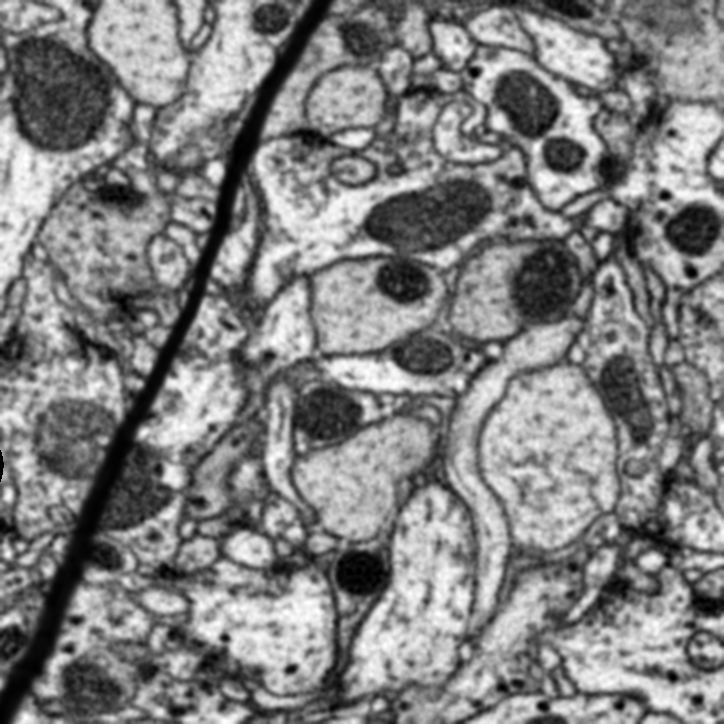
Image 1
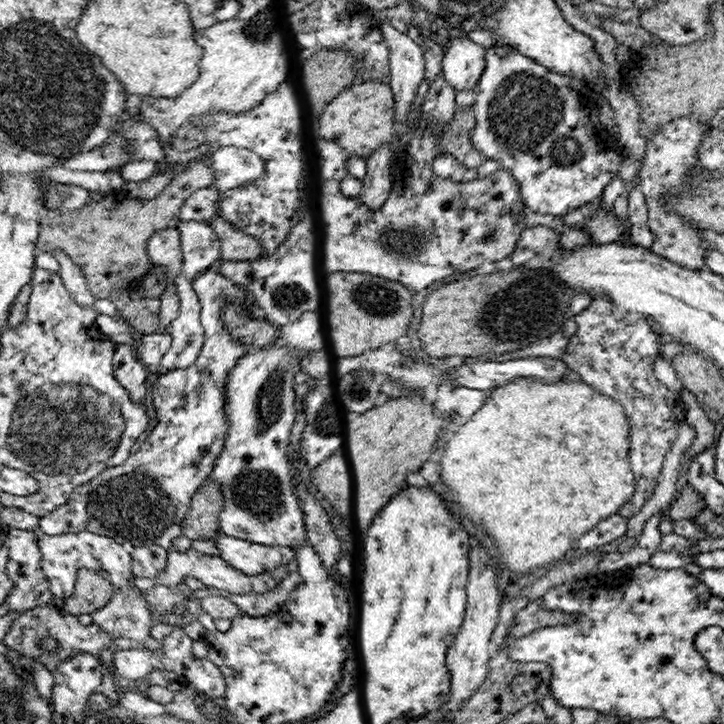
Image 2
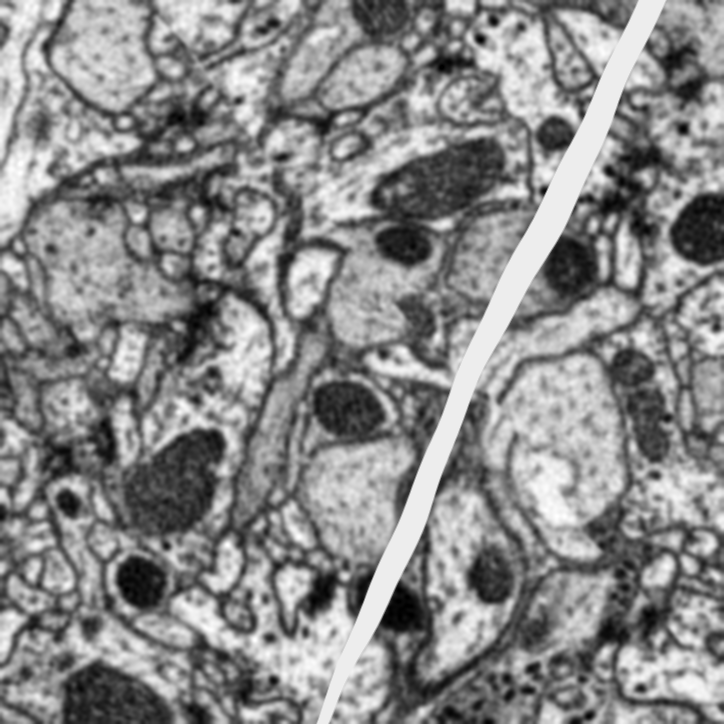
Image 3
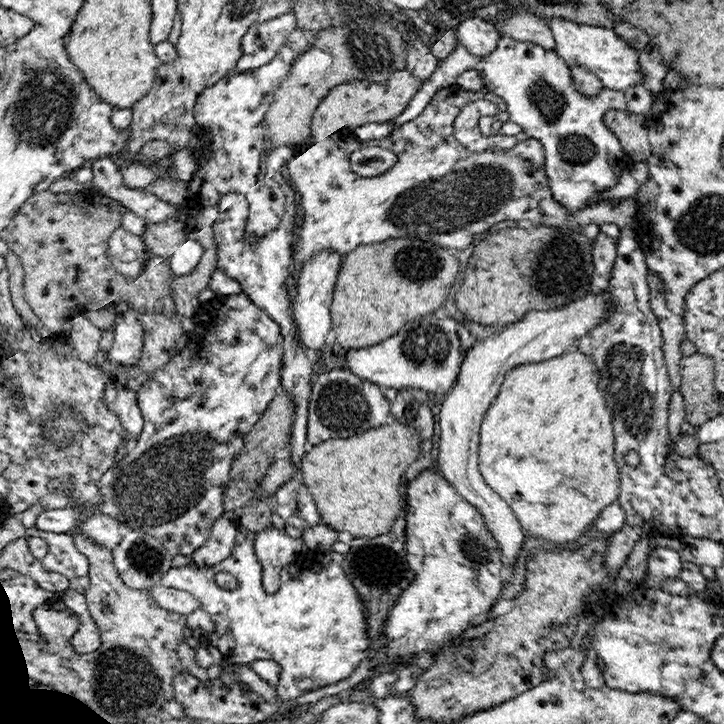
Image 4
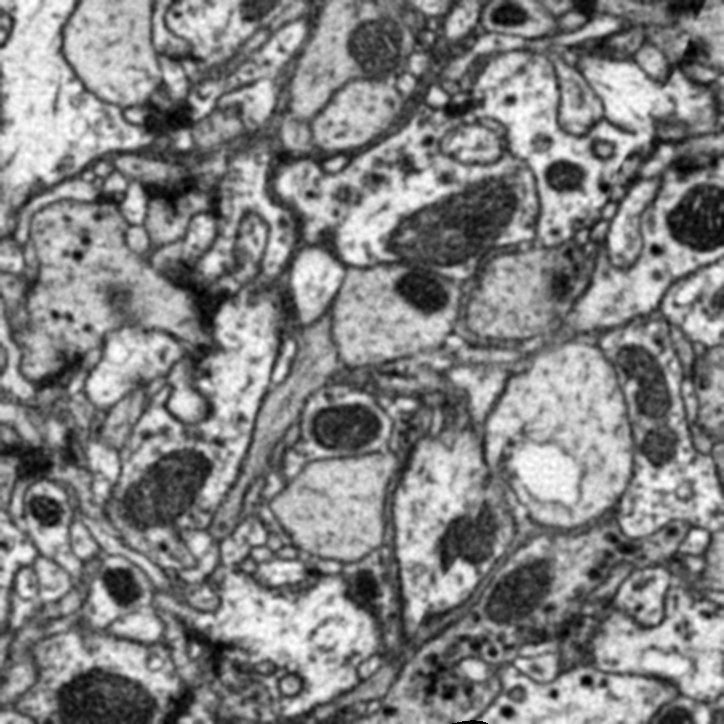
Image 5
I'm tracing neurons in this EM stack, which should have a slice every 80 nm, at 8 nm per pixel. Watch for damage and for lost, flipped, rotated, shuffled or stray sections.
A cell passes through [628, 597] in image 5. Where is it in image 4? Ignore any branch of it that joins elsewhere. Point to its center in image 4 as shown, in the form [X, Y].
[665, 563]

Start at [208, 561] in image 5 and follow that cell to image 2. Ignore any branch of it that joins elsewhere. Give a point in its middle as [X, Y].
[216, 573]

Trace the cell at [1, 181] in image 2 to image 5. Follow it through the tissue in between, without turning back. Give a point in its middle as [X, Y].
[51, 127]

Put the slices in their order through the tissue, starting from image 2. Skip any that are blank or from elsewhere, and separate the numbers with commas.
2, 1, 4, 3, 5

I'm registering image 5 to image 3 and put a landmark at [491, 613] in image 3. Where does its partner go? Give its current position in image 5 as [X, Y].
[468, 576]

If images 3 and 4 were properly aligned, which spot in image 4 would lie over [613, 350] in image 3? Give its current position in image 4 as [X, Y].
[607, 345]

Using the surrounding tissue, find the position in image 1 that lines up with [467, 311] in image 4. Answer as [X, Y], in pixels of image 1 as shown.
[465, 327]

